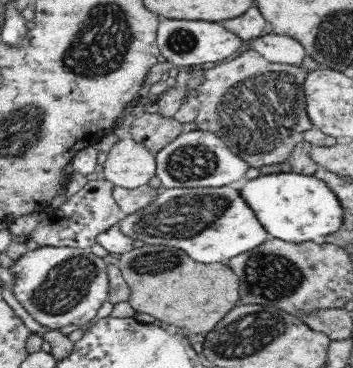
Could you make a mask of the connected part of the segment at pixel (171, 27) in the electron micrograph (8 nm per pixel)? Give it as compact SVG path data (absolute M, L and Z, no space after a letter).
M160 16L159 20L158 29L156 29L156 47L168 63L175 65L175 68L200 66L203 63L215 64L216 61L223 62L231 59L247 47L247 43L243 39L227 30L221 22L168 19L164 16Z

